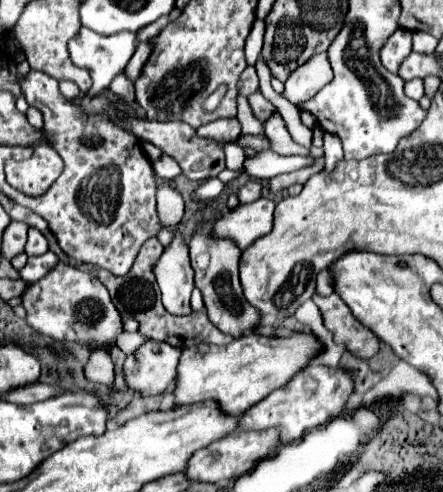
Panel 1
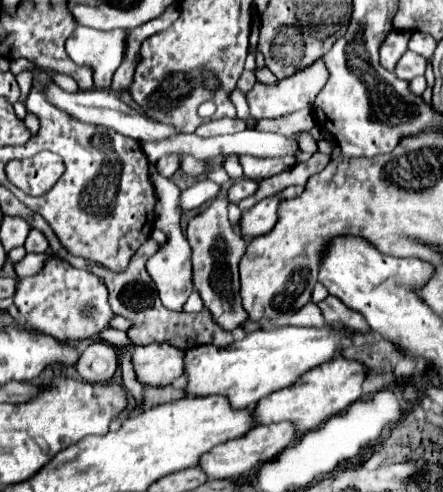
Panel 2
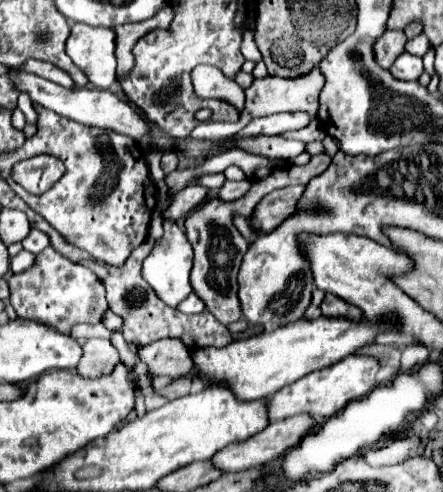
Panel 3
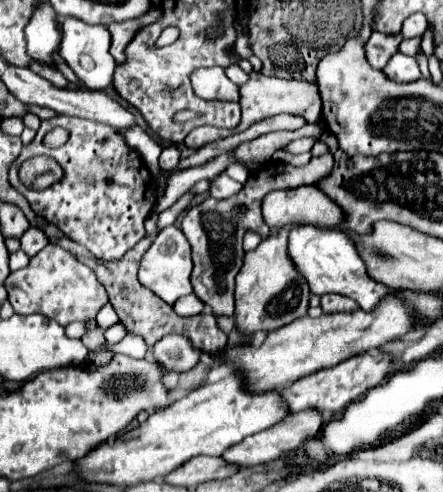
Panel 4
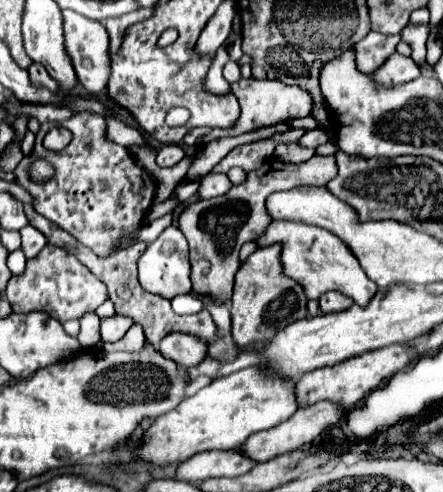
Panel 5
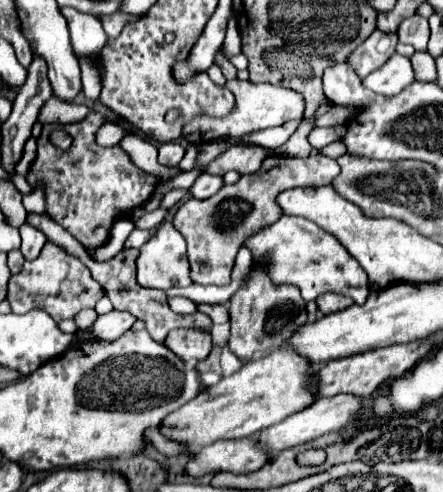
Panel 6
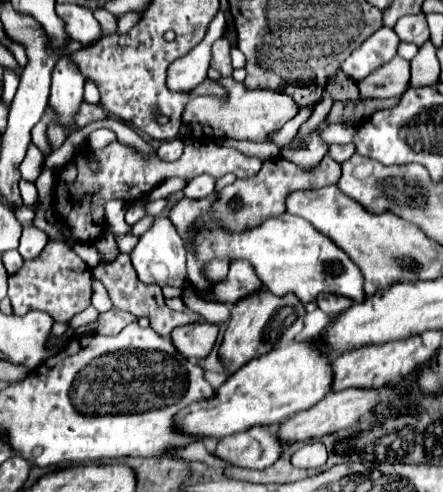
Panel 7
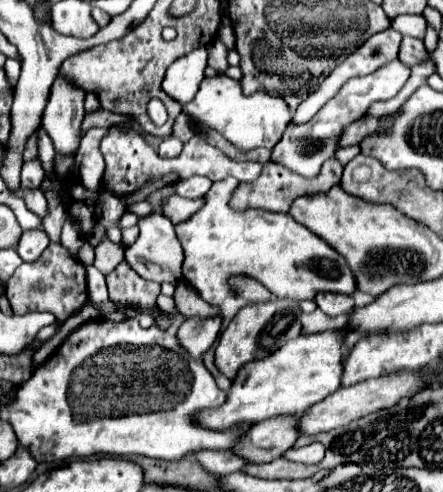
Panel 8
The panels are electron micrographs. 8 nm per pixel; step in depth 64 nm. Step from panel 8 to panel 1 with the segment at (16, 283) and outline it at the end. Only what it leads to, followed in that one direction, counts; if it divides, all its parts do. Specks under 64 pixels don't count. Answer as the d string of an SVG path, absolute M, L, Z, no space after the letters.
M60 262L44 280L28 284L28 292L22 296L22 306L28 312L26 322L40 334L46 334L62 342L80 344L116 344L116 338L124 332L124 318L110 300L104 284L70 264Z

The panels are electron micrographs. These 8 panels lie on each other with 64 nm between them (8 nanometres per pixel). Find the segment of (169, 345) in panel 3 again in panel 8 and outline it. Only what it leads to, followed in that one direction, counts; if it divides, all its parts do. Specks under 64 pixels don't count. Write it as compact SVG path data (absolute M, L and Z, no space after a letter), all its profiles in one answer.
M188 318L178 328L176 338L180 346L188 350L190 356L200 358L216 342L220 326L222 326L222 318L206 318L206 320Z

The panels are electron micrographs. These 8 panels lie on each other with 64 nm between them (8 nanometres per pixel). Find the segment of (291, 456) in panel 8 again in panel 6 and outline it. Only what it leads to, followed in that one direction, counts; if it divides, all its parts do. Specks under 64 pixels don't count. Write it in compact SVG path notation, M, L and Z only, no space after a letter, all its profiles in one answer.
M308 450L308 452L304 452L304 454L298 456L298 462L300 464L312 464L312 466L316 466L316 464L322 464L324 458L326 456L324 456L322 450Z

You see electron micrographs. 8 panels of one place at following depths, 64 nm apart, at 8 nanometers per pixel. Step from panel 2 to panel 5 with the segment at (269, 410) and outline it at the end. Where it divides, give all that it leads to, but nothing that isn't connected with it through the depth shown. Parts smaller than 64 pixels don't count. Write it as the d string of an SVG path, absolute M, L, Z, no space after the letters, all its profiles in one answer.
M402 344L372 350L372 352L354 356L350 360L344 360L344 362L340 362L336 366L312 370L312 372L300 376L296 380L296 386L294 386L294 396L296 396L298 406L310 406L310 404L326 400L326 402L332 402L336 406L342 406L344 410L350 410L360 400L364 400L368 396L368 392L376 390L384 380L388 380L392 374L396 374L396 372L404 370L406 366L410 366L412 360L414 360L414 356Z

